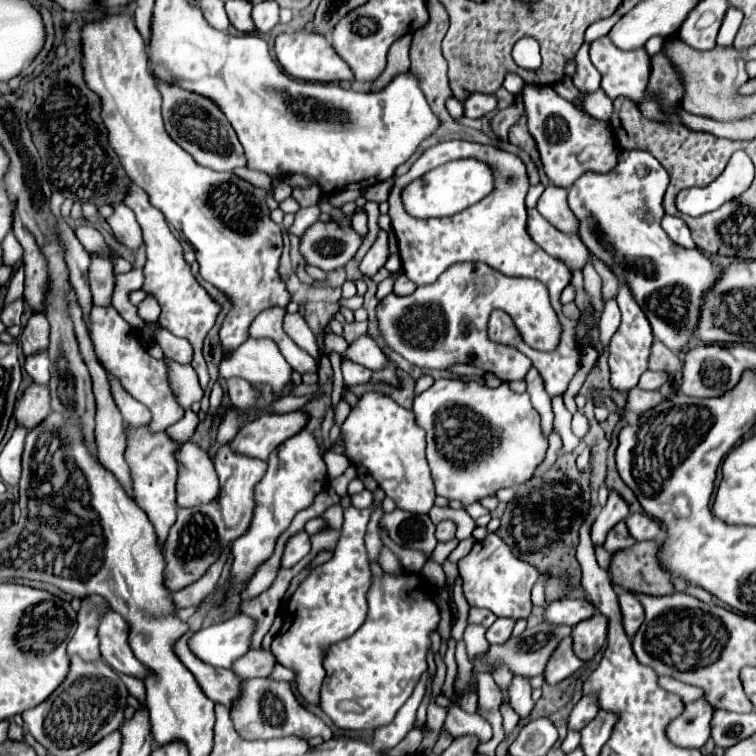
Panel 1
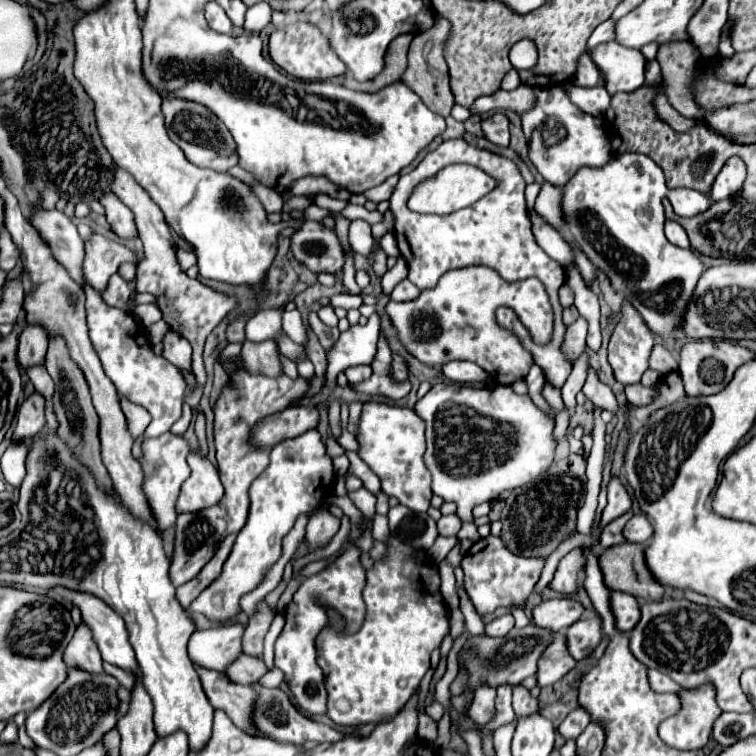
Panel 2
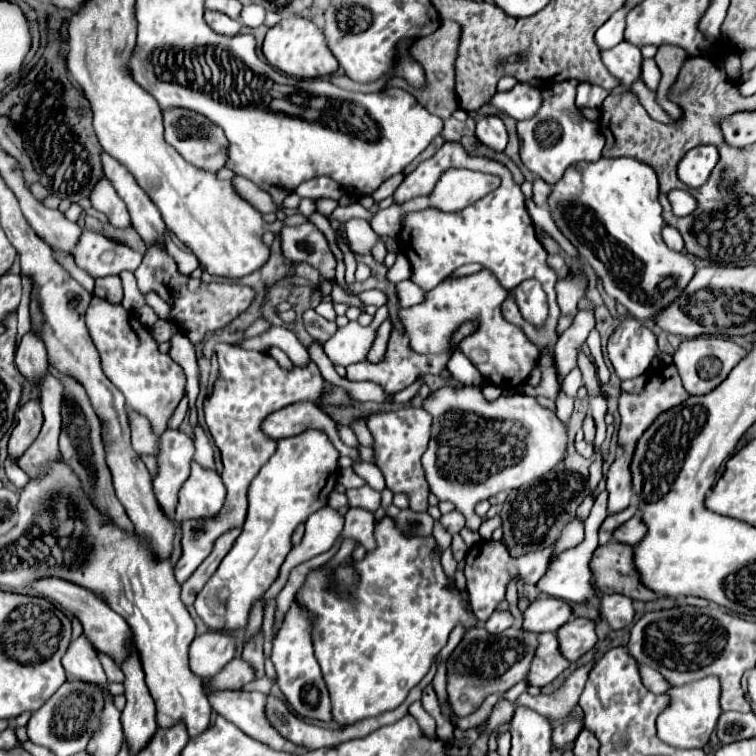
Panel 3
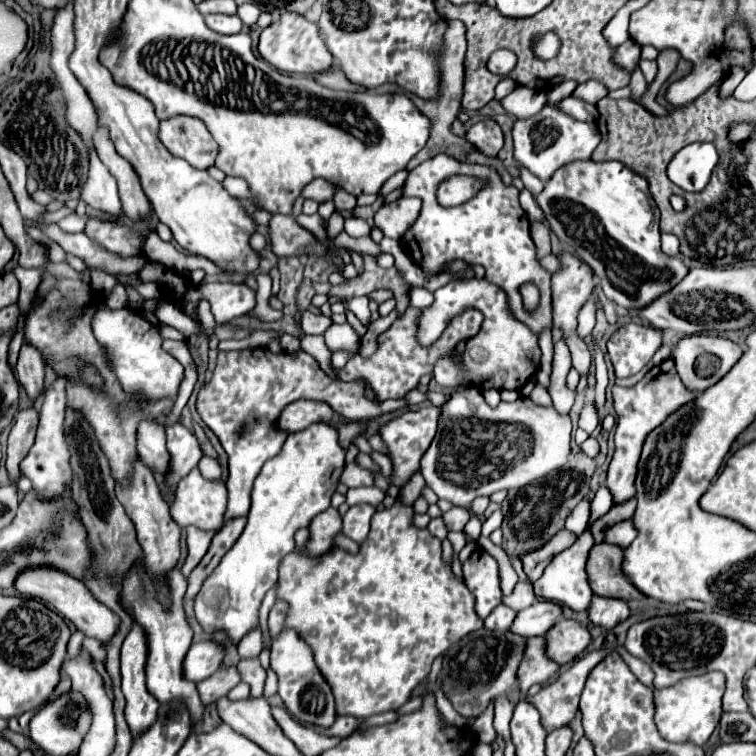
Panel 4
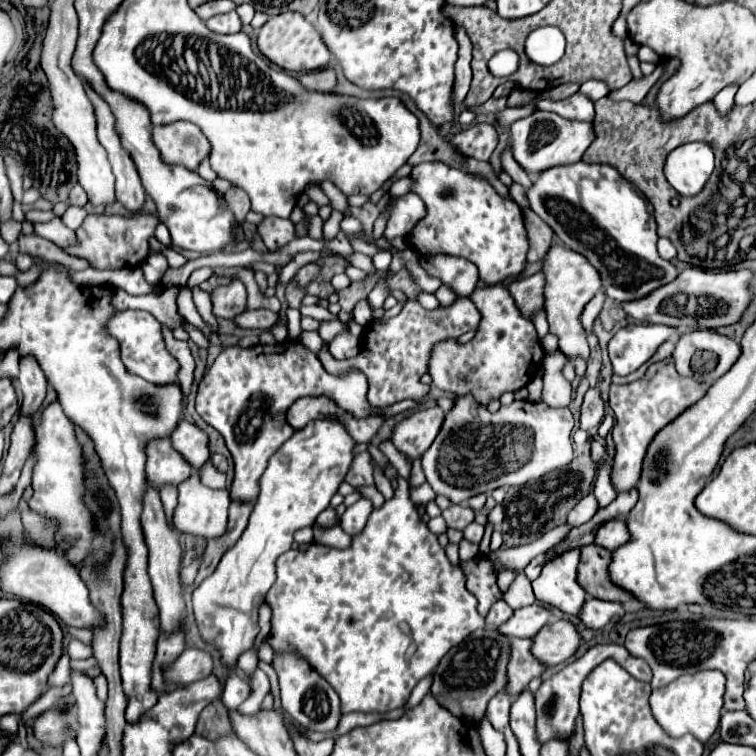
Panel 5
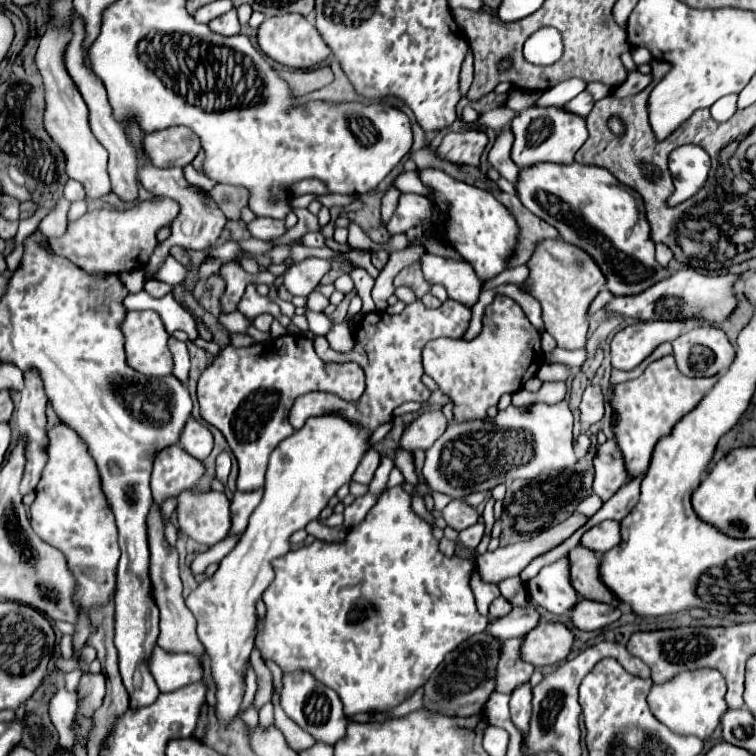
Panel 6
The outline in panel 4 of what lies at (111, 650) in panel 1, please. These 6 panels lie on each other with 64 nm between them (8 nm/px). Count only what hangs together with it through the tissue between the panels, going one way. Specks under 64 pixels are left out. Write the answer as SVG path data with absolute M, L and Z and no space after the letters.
M42 566L40 570L26 570L24 574L20 574L20 578L16 582L16 590L22 592L22 596L36 598L36 600L44 602L48 608L56 610L66 620L70 620L88 638L96 638L102 646L108 644L118 632L118 626L120 626L118 614L114 614L108 606L98 602L90 594L90 590L86 588L84 582L78 582L76 578L70 578L68 574L62 574L60 570L52 570L50 566Z

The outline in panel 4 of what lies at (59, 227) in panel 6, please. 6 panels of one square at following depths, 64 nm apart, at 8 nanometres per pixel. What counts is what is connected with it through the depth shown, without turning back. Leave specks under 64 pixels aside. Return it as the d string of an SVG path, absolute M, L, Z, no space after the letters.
M58 226L40 228L48 238L58 242L66 252L82 258L90 270L102 270L106 274L134 274L142 268L142 254L122 256L118 252L110 252L100 242L92 240L84 232L80 234L64 234Z

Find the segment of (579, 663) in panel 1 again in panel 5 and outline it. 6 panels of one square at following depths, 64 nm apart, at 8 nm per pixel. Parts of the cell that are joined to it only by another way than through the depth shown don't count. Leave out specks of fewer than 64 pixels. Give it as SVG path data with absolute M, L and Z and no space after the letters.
M514 638L514 658L510 658L510 690L508 694L518 696L528 688L530 680L542 676L546 666L532 654L532 638Z

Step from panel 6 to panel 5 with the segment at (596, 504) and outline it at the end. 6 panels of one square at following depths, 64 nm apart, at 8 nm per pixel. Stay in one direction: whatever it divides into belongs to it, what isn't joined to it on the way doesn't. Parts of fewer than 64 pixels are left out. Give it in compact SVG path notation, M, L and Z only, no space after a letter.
M588 494L586 498L582 498L582 500L570 510L570 514L568 514L568 526L578 528L578 526L586 524L586 522L596 514L596 510L598 510L596 498L594 498L592 494Z

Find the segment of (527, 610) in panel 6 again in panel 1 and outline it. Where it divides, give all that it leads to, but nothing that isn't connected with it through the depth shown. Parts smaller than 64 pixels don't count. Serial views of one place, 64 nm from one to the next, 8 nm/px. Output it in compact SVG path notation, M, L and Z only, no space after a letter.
M560 598L546 606L544 618L554 624L576 626L578 622L592 618L594 612L596 612L596 606L586 598Z

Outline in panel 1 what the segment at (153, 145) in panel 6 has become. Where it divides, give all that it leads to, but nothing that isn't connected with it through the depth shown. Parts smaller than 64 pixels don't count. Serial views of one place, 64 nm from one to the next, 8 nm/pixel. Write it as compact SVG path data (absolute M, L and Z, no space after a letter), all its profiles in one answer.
M154 76L154 78L156 78L156 86L162 94L162 118L164 118L166 132L178 146L182 146L188 154L192 154L194 160L200 162L202 166L218 170L218 172L232 172L234 168L246 166L244 148L242 148L234 128L230 126L224 112L220 110L220 106L214 100L210 100L202 94L184 90L178 84L158 80L158 76Z

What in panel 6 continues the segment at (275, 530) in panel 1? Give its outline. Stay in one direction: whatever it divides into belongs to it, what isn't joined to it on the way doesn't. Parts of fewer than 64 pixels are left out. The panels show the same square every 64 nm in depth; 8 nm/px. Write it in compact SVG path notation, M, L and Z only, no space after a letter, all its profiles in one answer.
M336 414L308 418L300 430L282 440L272 452L262 502L252 512L250 524L236 548L222 558L214 576L198 584L186 598L186 606L198 620L198 638L211 658L216 684L216 716L222 722L228 722L240 710L245 693L246 662L256 637L256 602L274 580L272 560L284 556L290 550L290 536L316 520L336 490L350 482L366 448L366 430L350 426L350 422Z

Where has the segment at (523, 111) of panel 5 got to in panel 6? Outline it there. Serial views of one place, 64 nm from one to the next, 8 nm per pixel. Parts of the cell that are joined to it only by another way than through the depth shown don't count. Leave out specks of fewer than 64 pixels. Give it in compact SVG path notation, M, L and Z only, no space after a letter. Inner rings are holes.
M570 78L560 82L558 86L542 92L542 96L538 98L537 106L560 106L566 104L568 100L572 100L574 96L578 96L582 90L586 88L586 82L580 78ZM504 106L481 114L477 124L480 127L501 131L510 125L516 115L517 113Z

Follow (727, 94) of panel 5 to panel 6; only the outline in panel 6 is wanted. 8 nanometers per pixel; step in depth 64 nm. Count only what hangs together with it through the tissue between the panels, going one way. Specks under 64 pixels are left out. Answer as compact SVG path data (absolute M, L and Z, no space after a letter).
M736 94L724 96L722 100L714 102L714 104L712 104L712 108L710 108L710 112L716 116L714 120L718 120L718 122L728 120L728 118L736 112Z

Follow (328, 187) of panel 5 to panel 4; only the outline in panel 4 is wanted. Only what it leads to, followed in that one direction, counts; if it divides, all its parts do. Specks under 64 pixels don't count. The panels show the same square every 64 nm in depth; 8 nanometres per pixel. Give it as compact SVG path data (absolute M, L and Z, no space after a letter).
M336 188L336 196L334 196L334 204L338 210L352 210L356 206L356 196L348 194L346 190Z

